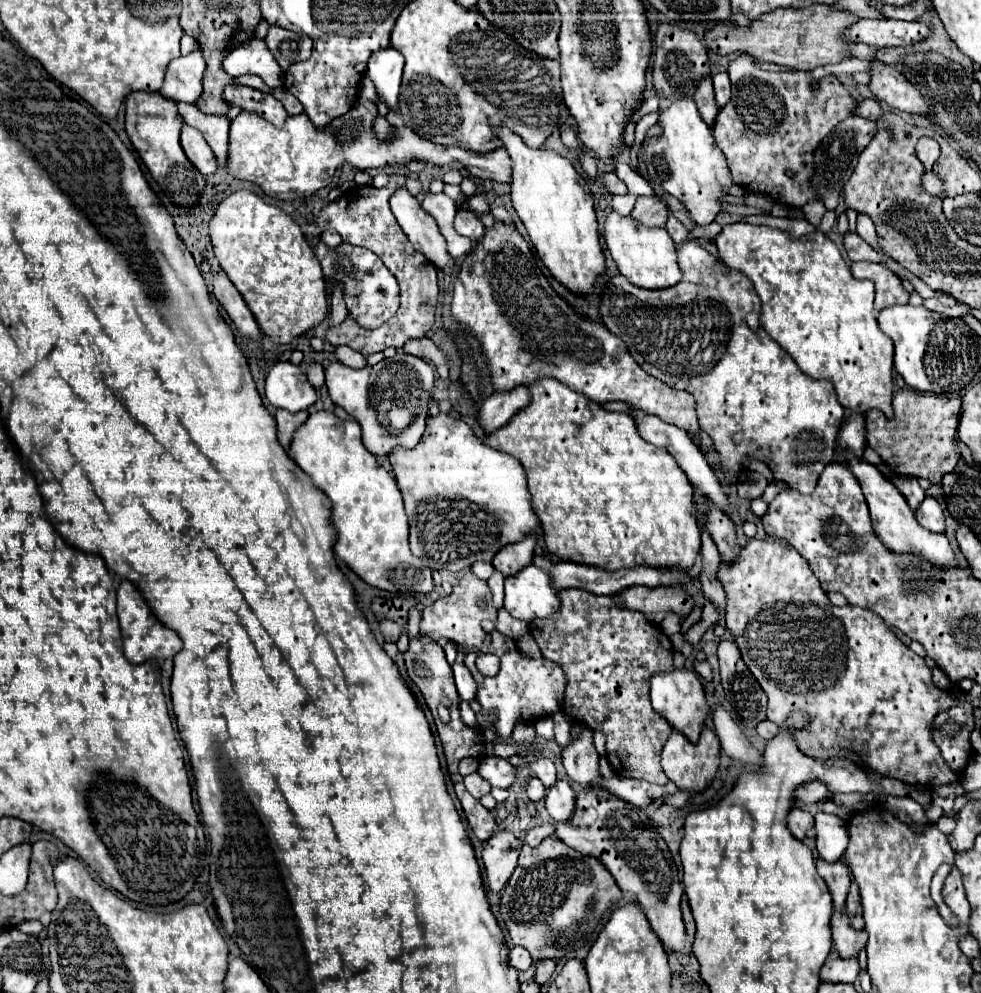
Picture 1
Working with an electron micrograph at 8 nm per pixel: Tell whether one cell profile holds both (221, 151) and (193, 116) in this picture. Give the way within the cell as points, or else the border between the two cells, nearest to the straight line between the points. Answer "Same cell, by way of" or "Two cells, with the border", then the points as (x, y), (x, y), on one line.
Same cell, by way of (212, 140)

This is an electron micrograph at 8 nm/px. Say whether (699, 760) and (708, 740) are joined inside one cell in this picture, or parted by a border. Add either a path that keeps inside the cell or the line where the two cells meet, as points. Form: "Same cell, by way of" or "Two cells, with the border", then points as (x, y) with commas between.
Same cell, by way of (704, 750)

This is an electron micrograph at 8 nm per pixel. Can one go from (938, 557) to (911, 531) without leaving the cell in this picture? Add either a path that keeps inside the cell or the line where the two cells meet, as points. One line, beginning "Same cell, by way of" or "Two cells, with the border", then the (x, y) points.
Same cell, by way of (925, 542)

